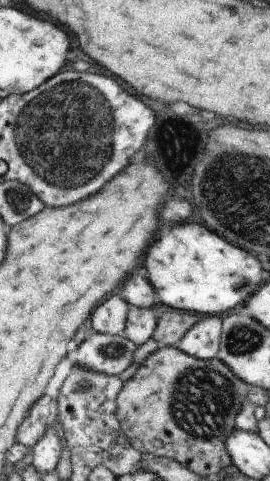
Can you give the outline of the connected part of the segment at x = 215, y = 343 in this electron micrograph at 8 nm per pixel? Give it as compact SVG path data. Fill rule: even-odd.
M201 316L198 324L178 342L178 348L194 358L210 360L219 356L223 336L223 319Z

